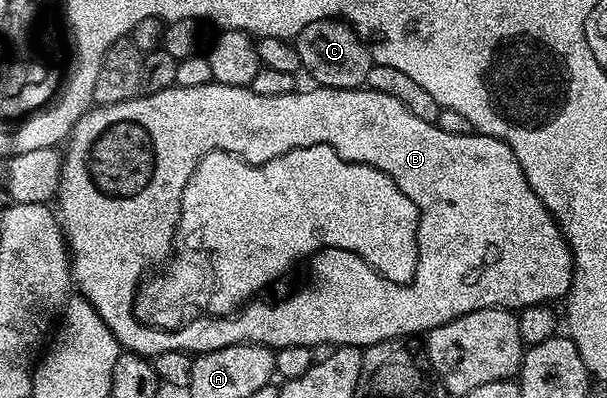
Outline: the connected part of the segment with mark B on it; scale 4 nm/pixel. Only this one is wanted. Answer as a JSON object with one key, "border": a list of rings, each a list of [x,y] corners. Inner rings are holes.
{"border":[[[214,81],[210,84],[202,84],[198,88],[182,88],[175,85],[166,88],[162,92],[154,92],[153,94],[141,93],[135,98],[122,100],[118,104],[93,105],[82,116],[82,120],[78,120],[78,124],[74,124],[72,134],[66,143],[68,151],[65,149],[62,154],[64,163],[60,169],[60,189],[58,191],[60,210],[58,206],[58,217],[64,231],[64,240],[68,244],[68,252],[72,263],[72,281],[75,289],[78,291],[79,297],[87,300],[94,308],[94,312],[98,312],[98,316],[102,316],[102,320],[106,320],[106,328],[110,328],[110,332],[114,332],[121,351],[130,354],[141,354],[143,358],[151,360],[157,358],[162,352],[186,352],[195,356],[205,354],[206,352],[218,352],[218,348],[230,348],[238,344],[268,346],[274,352],[282,348],[290,348],[291,346],[319,348],[326,345],[333,348],[337,346],[367,348],[379,342],[389,342],[391,338],[403,339],[405,336],[416,336],[412,334],[420,333],[420,335],[423,335],[425,332],[438,328],[458,316],[469,314],[475,310],[485,310],[486,308],[499,306],[505,310],[519,312],[527,306],[556,304],[559,298],[560,301],[567,299],[568,289],[572,283],[572,250],[564,239],[564,233],[560,230],[560,223],[552,219],[551,212],[542,204],[542,200],[538,200],[534,188],[530,188],[530,184],[526,180],[526,172],[522,172],[522,164],[518,164],[518,156],[514,156],[510,144],[498,140],[494,136],[486,136],[485,134],[477,134],[475,132],[470,134],[442,132],[442,128],[438,128],[436,123],[418,120],[418,116],[414,116],[414,112],[410,112],[410,108],[406,108],[406,104],[394,100],[394,96],[382,96],[382,92],[374,92],[367,88],[338,90],[322,85],[317,85],[312,89],[316,90],[300,88],[297,89],[295,94],[287,94],[286,96],[258,96],[249,87],[227,86],[221,82]],[[314,144],[326,144],[330,148],[334,148],[338,152],[338,156],[342,156],[346,160],[361,162],[386,172],[386,176],[390,176],[394,180],[394,184],[398,184],[398,188],[402,188],[402,192],[406,196],[410,196],[410,200],[414,200],[414,204],[420,210],[420,238],[423,245],[424,242],[428,245],[428,254],[426,250],[426,268],[421,269],[415,279],[409,282],[407,286],[400,286],[397,282],[392,282],[384,275],[379,274],[370,264],[366,264],[366,260],[362,260],[357,251],[343,250],[342,248],[326,248],[325,250],[319,250],[311,258],[307,259],[306,267],[308,266],[308,271],[304,274],[304,283],[288,299],[280,298],[277,302],[253,300],[230,314],[191,318],[185,326],[179,326],[177,330],[160,330],[156,326],[147,326],[144,322],[139,322],[136,319],[136,313],[132,311],[136,292],[140,289],[149,272],[155,271],[161,264],[169,261],[173,251],[176,225],[179,222],[179,206],[182,200],[183,189],[186,188],[187,181],[190,180],[190,176],[197,164],[202,160],[202,156],[206,156],[215,150],[225,150],[231,154],[238,155],[238,157],[247,162],[263,164],[291,150],[297,150],[303,146],[313,146]]]}

